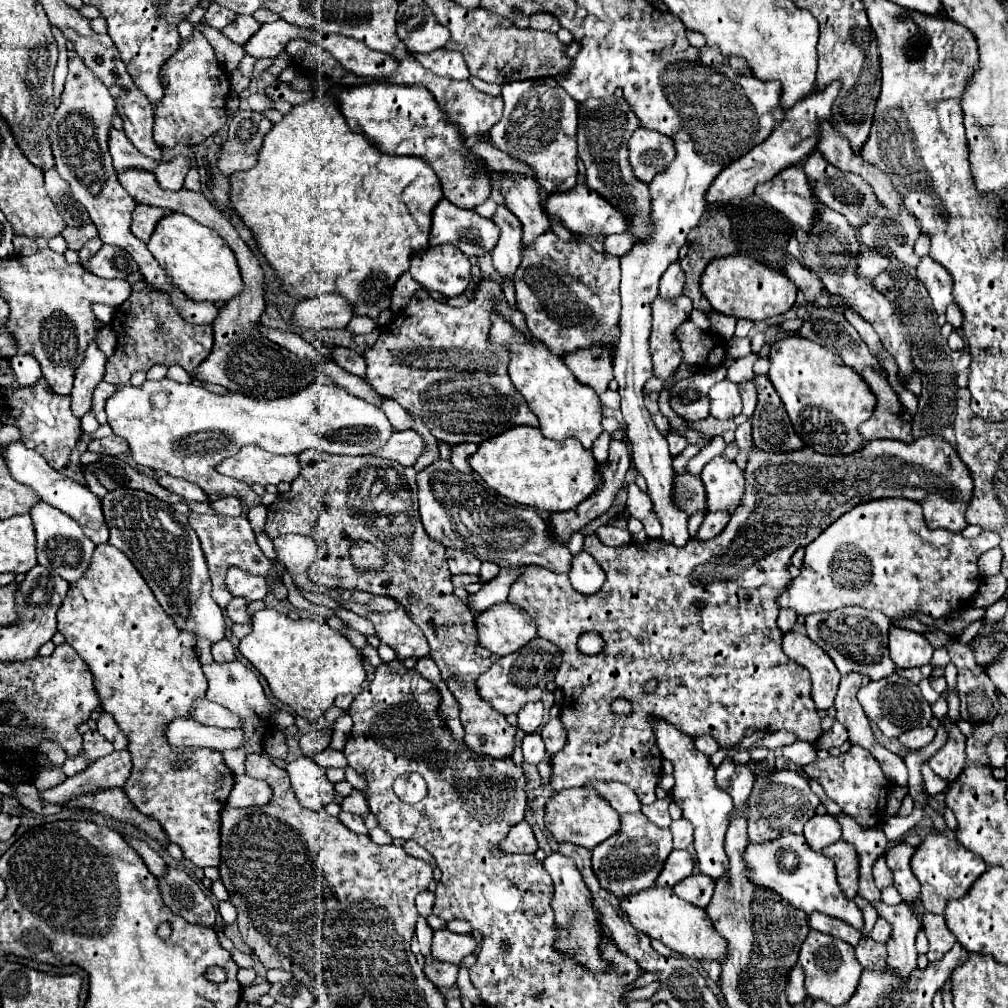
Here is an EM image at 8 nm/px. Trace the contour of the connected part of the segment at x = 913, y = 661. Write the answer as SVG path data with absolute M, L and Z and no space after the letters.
M891 626L889 650L891 650L891 660L899 668L915 668L915 666L931 664L931 656L935 648L929 644L925 636L913 630Z

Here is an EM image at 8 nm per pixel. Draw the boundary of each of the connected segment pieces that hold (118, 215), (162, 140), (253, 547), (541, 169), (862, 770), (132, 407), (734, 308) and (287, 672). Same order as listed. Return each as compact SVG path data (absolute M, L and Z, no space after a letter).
M77 56L71 58L65 90L61 94L61 104L49 128L49 140L51 140L51 148L55 156L55 170L61 174L61 178L65 178L71 184L71 192L75 200L87 208L93 224L97 226L99 238L105 244L127 250L137 262L143 280L153 284L157 290L169 294L171 304L177 308L177 312L181 314L185 322L213 324L213 320L219 316L219 308L213 302L195 302L189 296L185 296L177 286L173 286L165 270L157 264L153 254L147 250L145 242L137 240L131 234L129 220L131 220L131 212L137 206L137 202L119 184L111 156L109 156L109 146L107 146L109 128L111 128L111 120L115 114L117 114L115 100L111 98L105 84L101 84L101 80L97 80L89 72L89 68L85 68L85 64L77 60Z
M195 30L193 40L181 40L181 48L161 66L163 98L155 104L155 126L153 136L161 148L173 148L177 144L195 146L205 138L213 136L227 122L227 96L229 76L219 68L215 50L207 38Z
M191 514L189 516L189 524L191 528L197 532L199 540L201 540L201 548L203 548L203 554L207 558L207 566L209 566L209 576L211 576L211 582L213 582L213 590L211 590L211 596L215 598L215 602L225 610L225 606L229 604L231 596L229 596L229 590L225 586L225 574L229 568L241 568L246 570L250 574L255 576L265 576L265 578L277 578L277 584L275 584L272 593L277 600L287 600L287 588L285 584L281 582L279 574L275 572L275 566L271 560L265 558L265 554L261 552L261 548L257 546L255 542L255 534L253 534L253 528L249 524L249 520L245 516L237 516L237 518L229 518L229 516L221 516L221 514Z
M513 82L503 86L501 98L505 100L503 118L491 128L491 142L501 152L513 156L515 160L525 162L535 182L545 188L547 192L565 192L571 190L577 184L577 102L559 86L553 82L553 86L543 82Z
M851 746L849 752L827 758L827 760L813 760L811 764L803 766L803 772L809 780L817 780L825 794L841 806L841 810L855 818L861 826L879 826L881 819L885 816L887 803L887 790L891 788L889 780L885 777L877 760L871 756L869 750L861 746Z
M169 378L159 382L147 380L141 386L123 386L105 402L105 412L113 434L125 438L131 456L139 466L167 472L201 486L207 494L238 495L247 506L261 504L261 498L250 486L215 470L225 458L239 448L257 444L273 454L301 454L315 448L329 454L367 456L381 448L393 434L393 426L379 406L351 396L345 388L315 380L297 394L265 400L239 392L213 394L199 382L179 384Z
M741 254L711 260L709 268L705 268L701 276L699 288L715 312L745 320L767 320L771 316L785 314L793 308L797 298L797 286L783 272L771 270L765 264Z
M267 608L253 614L251 632L245 638L241 638L239 652L263 674L273 696L283 704L291 706L305 720L319 720L323 712L329 706L333 706L339 694L357 692L367 676L357 648L353 648L351 642L341 632L331 630L325 622L319 622L319 620L303 620L303 618L291 620L289 616Z

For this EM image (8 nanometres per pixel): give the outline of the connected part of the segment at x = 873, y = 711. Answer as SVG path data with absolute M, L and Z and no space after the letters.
M893 674L885 680L877 680L877 682L869 682L867 686L863 686L857 692L857 700L863 706L863 712L869 720L873 720L877 724L877 728L883 732L883 736L887 738L899 738L901 732L907 732L909 728L925 728L929 726L933 712L929 702L921 696L921 690L917 684Z

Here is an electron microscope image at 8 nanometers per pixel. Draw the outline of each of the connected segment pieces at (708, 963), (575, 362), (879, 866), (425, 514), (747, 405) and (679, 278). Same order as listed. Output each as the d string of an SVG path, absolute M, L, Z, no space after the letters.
M701 960L703 970L709 974L709 978L713 978L713 982L719 986L719 974L721 974L721 964L717 960Z
M609 344L579 348L577 352L567 354L563 362L581 384L591 386L597 394L603 394L613 380L613 348Z
M883 856L873 866L873 878L875 878L875 886L877 888L887 888L887 886L893 884L893 876L891 876L889 866L885 864L885 858Z
M435 460L425 470L417 472L417 496L419 496L419 514L425 530L437 542L447 548L473 552L481 562L495 562L499 568L503 566L525 566L525 564L541 564L553 572L569 572L571 552L553 536L549 524L531 508L517 508L503 496L491 492L485 482L475 474L459 472L449 460Z
M741 382L739 392L741 392L741 402L743 402L743 414L749 418L757 404L757 390L755 390L753 382Z
M673 262L665 274L661 276L661 284L659 284L659 296L661 298L675 298L681 294L685 284L685 274L681 272L681 266L677 262Z

